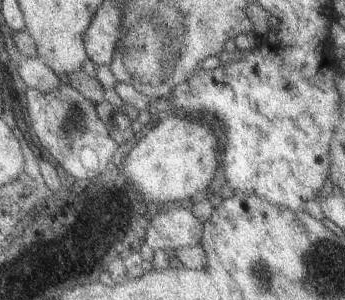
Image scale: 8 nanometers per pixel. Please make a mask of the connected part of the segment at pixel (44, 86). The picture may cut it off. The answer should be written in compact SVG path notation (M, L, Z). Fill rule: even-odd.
M20 55L16 62L16 70L22 82L28 88L35 88L38 92L50 92L60 86L58 76L42 62L40 57L27 57Z

